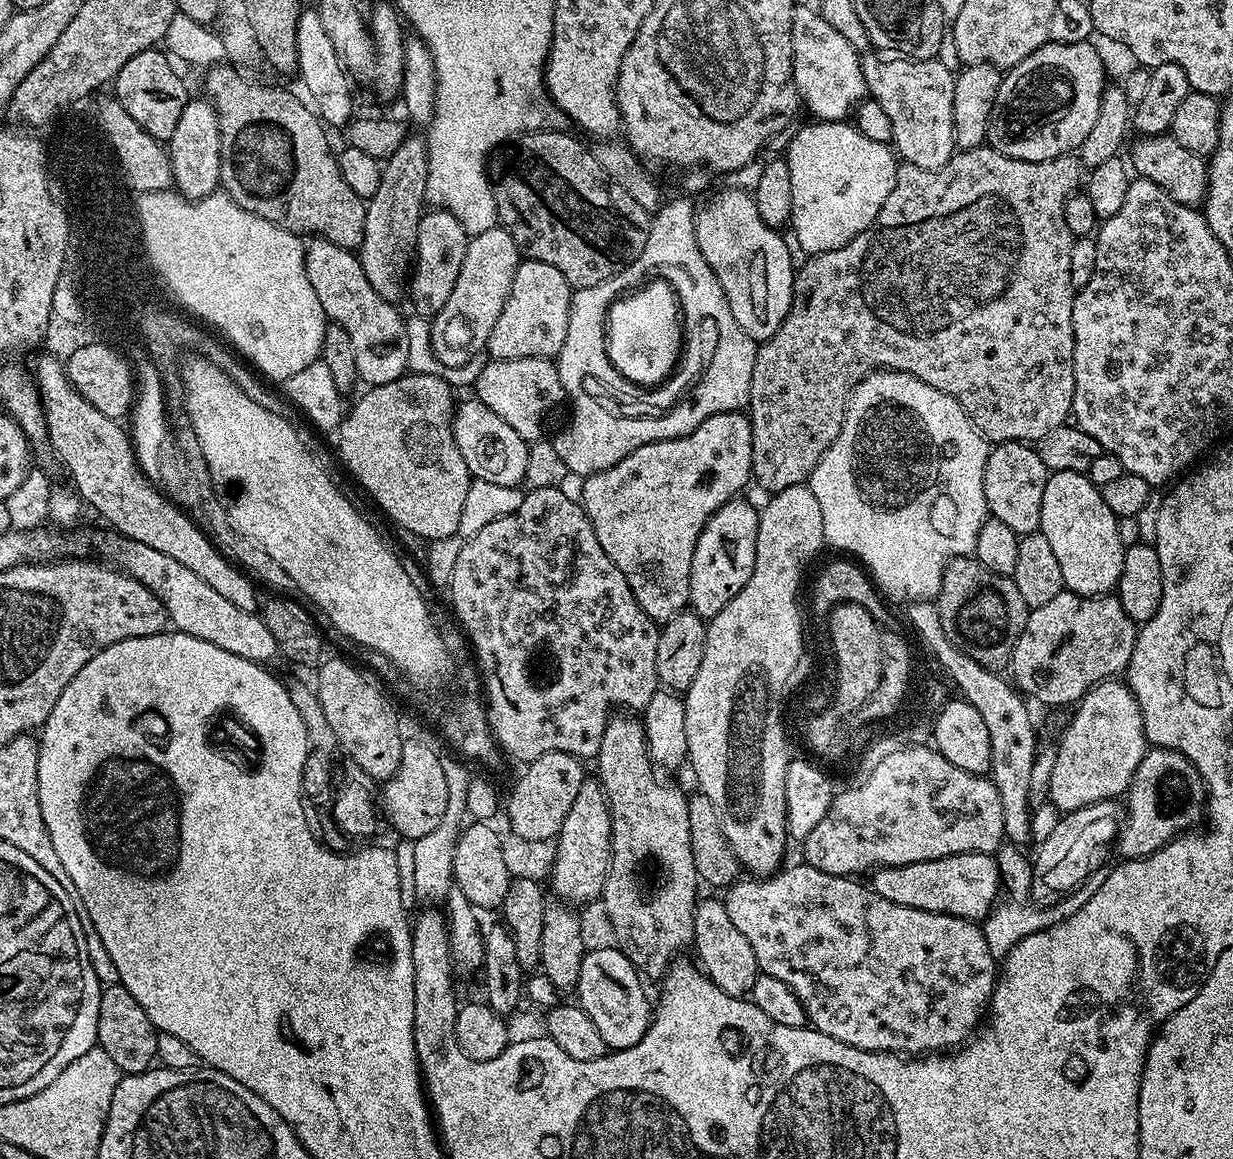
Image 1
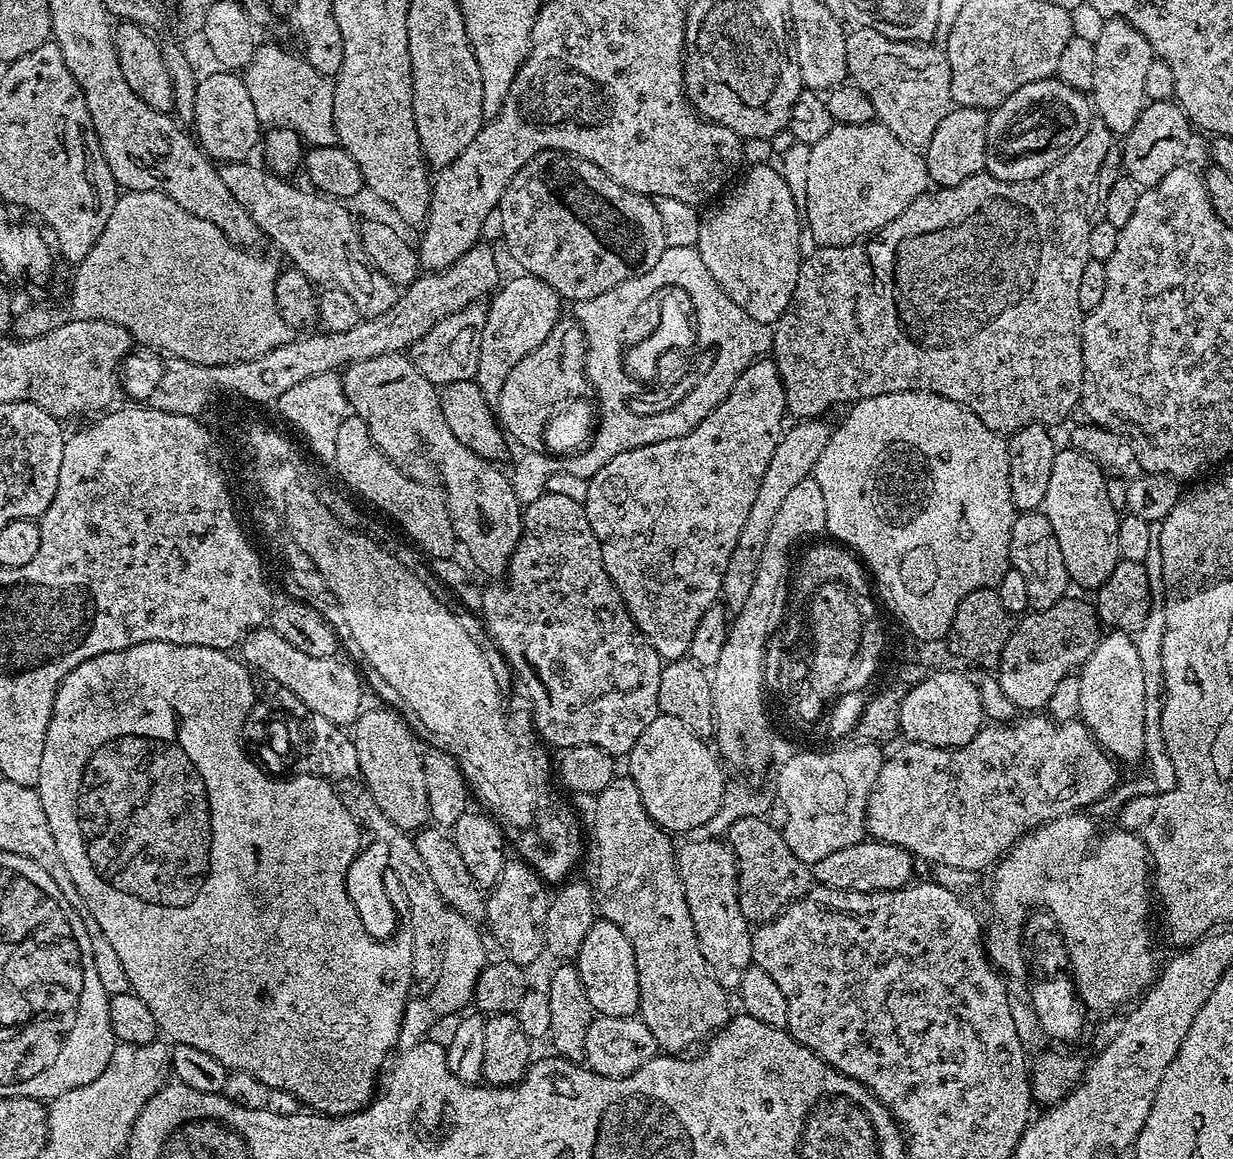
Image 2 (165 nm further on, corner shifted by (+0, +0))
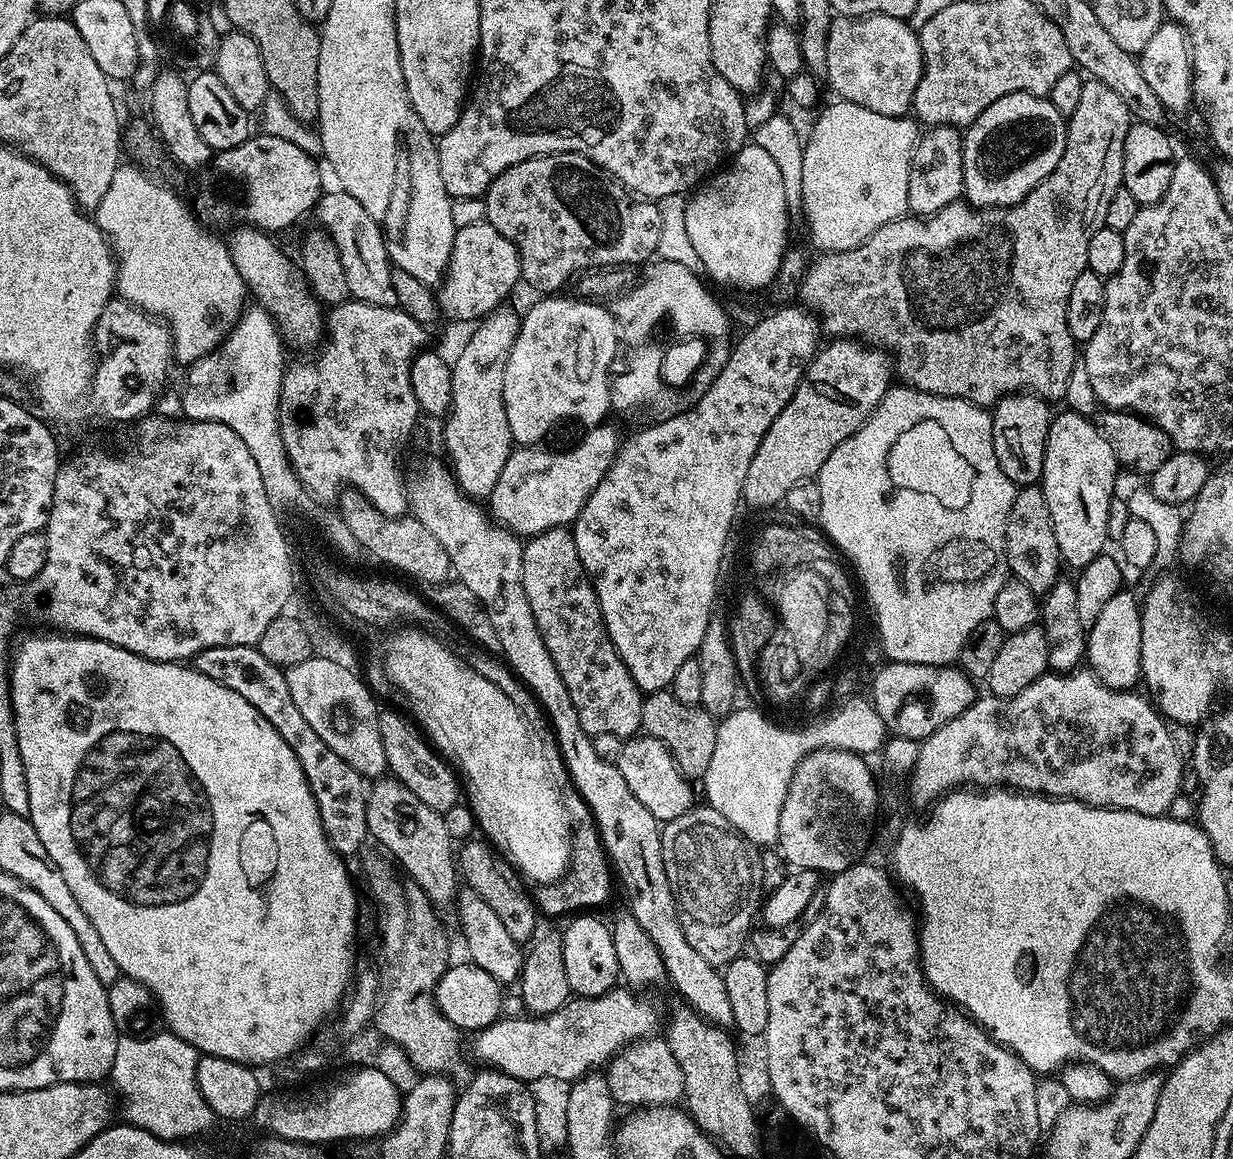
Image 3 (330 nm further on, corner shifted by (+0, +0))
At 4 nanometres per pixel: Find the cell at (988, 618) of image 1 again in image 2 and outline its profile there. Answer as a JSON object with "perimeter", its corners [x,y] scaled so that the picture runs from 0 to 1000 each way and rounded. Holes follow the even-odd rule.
{"perimeter":[[[807,506],[791,507],[783,513],[772,530],[772,539],[767,550],[770,561],[776,570],[792,573],[795,578],[808,578],[811,575],[811,565],[822,541],[822,529],[813,523],[813,516]]]}

